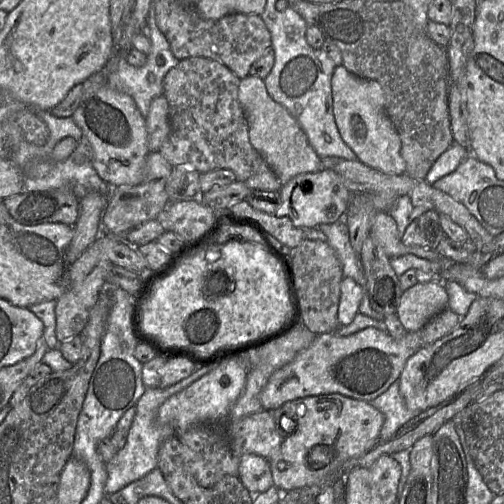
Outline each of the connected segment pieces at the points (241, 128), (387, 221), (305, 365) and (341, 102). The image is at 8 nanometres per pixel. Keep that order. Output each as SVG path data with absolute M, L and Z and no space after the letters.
M189 57L171 68L163 80L163 95L169 104L170 134L159 150L173 166L186 166L199 173L231 170L251 190L279 192L283 184L249 140L249 128L238 100L240 79L224 64L205 57Z
M387 211L376 213L369 236L377 240L390 259L406 254L414 254L430 261L440 261L442 259L435 249L404 245L399 236L396 221Z
M374 327L347 336L317 335L310 346L270 376L260 394L261 405L263 410L274 410L291 400L332 393L371 402L399 378L406 361L421 346L422 330L408 331L399 339Z
M341 64L331 79L333 115L343 141L356 154L357 160L389 175L401 175L406 164L401 156L401 140L385 111L385 94L375 80L360 78Z

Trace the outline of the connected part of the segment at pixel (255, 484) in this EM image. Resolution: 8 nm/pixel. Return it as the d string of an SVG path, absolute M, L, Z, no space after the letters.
M256 454L241 457L238 477L254 496L274 486L269 461Z

